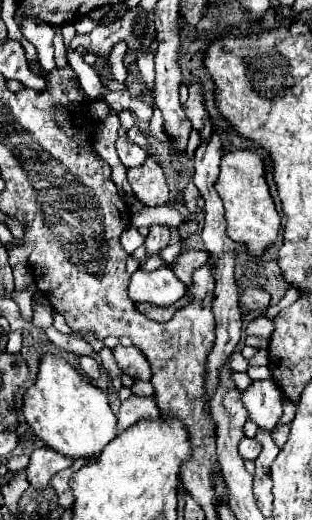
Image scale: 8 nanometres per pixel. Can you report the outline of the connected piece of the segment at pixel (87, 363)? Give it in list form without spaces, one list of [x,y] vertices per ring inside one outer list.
[[[79,357],[79,365],[81,365],[81,371],[87,379],[91,379],[91,381],[99,379],[99,375],[101,375],[99,363],[93,357]]]

